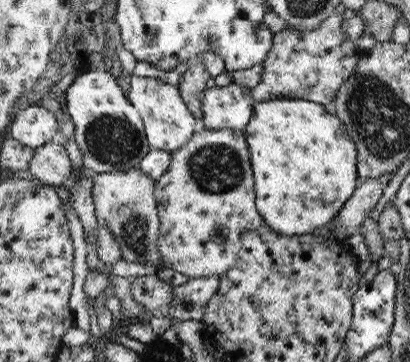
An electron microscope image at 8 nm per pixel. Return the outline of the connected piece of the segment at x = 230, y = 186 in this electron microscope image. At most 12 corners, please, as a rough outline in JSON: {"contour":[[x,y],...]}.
{"contour":[[200,128],[157,184],[166,274],[221,276],[257,229],[245,131]]}

